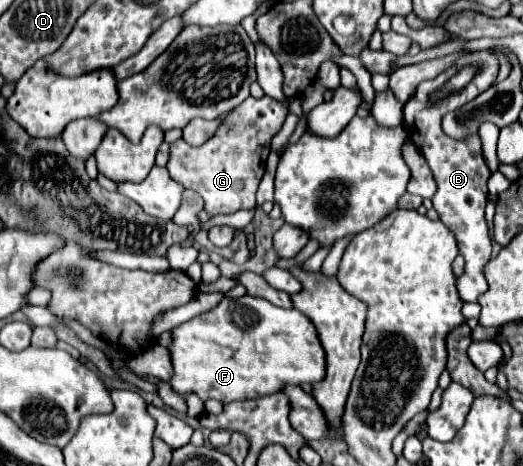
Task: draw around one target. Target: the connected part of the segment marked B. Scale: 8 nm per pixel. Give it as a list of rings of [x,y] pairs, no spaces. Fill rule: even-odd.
[[[486,49],[486,51],[474,51],[468,53],[464,57],[460,57],[456,63],[452,63],[446,71],[442,71],[436,79],[424,81],[416,87],[416,93],[412,95],[412,99],[408,99],[408,103],[404,105],[404,123],[406,123],[406,133],[408,139],[414,141],[414,145],[420,149],[420,153],[426,157],[434,179],[438,183],[436,195],[432,197],[434,209],[440,215],[440,221],[454,233],[456,243],[460,247],[460,255],[466,259],[464,265],[464,273],[456,279],[456,287],[460,291],[460,297],[464,301],[476,301],[486,289],[488,283],[484,279],[482,267],[490,261],[490,251],[492,251],[492,239],[488,235],[488,227],[486,227],[486,219],[484,219],[484,207],[486,207],[486,199],[488,199],[488,189],[486,183],[492,175],[492,171],[486,165],[484,153],[482,153],[482,143],[480,143],[480,135],[468,135],[466,139],[458,141],[458,139],[450,139],[444,131],[442,131],[442,117],[448,111],[456,111],[462,105],[470,103],[472,99],[476,99],[482,91],[486,91],[496,75],[498,75],[498,57]],[[468,63],[482,63],[480,73],[470,81],[470,85],[462,91],[462,97],[448,97],[442,103],[434,105],[434,107],[424,107],[428,103],[428,93],[436,91],[438,87],[442,87],[452,75],[456,75],[460,71],[460,67],[468,65]]]

